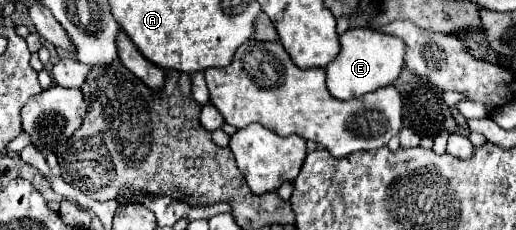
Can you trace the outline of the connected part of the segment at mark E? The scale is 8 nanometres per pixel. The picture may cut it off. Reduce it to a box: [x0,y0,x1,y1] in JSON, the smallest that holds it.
[325,29,405,99]

